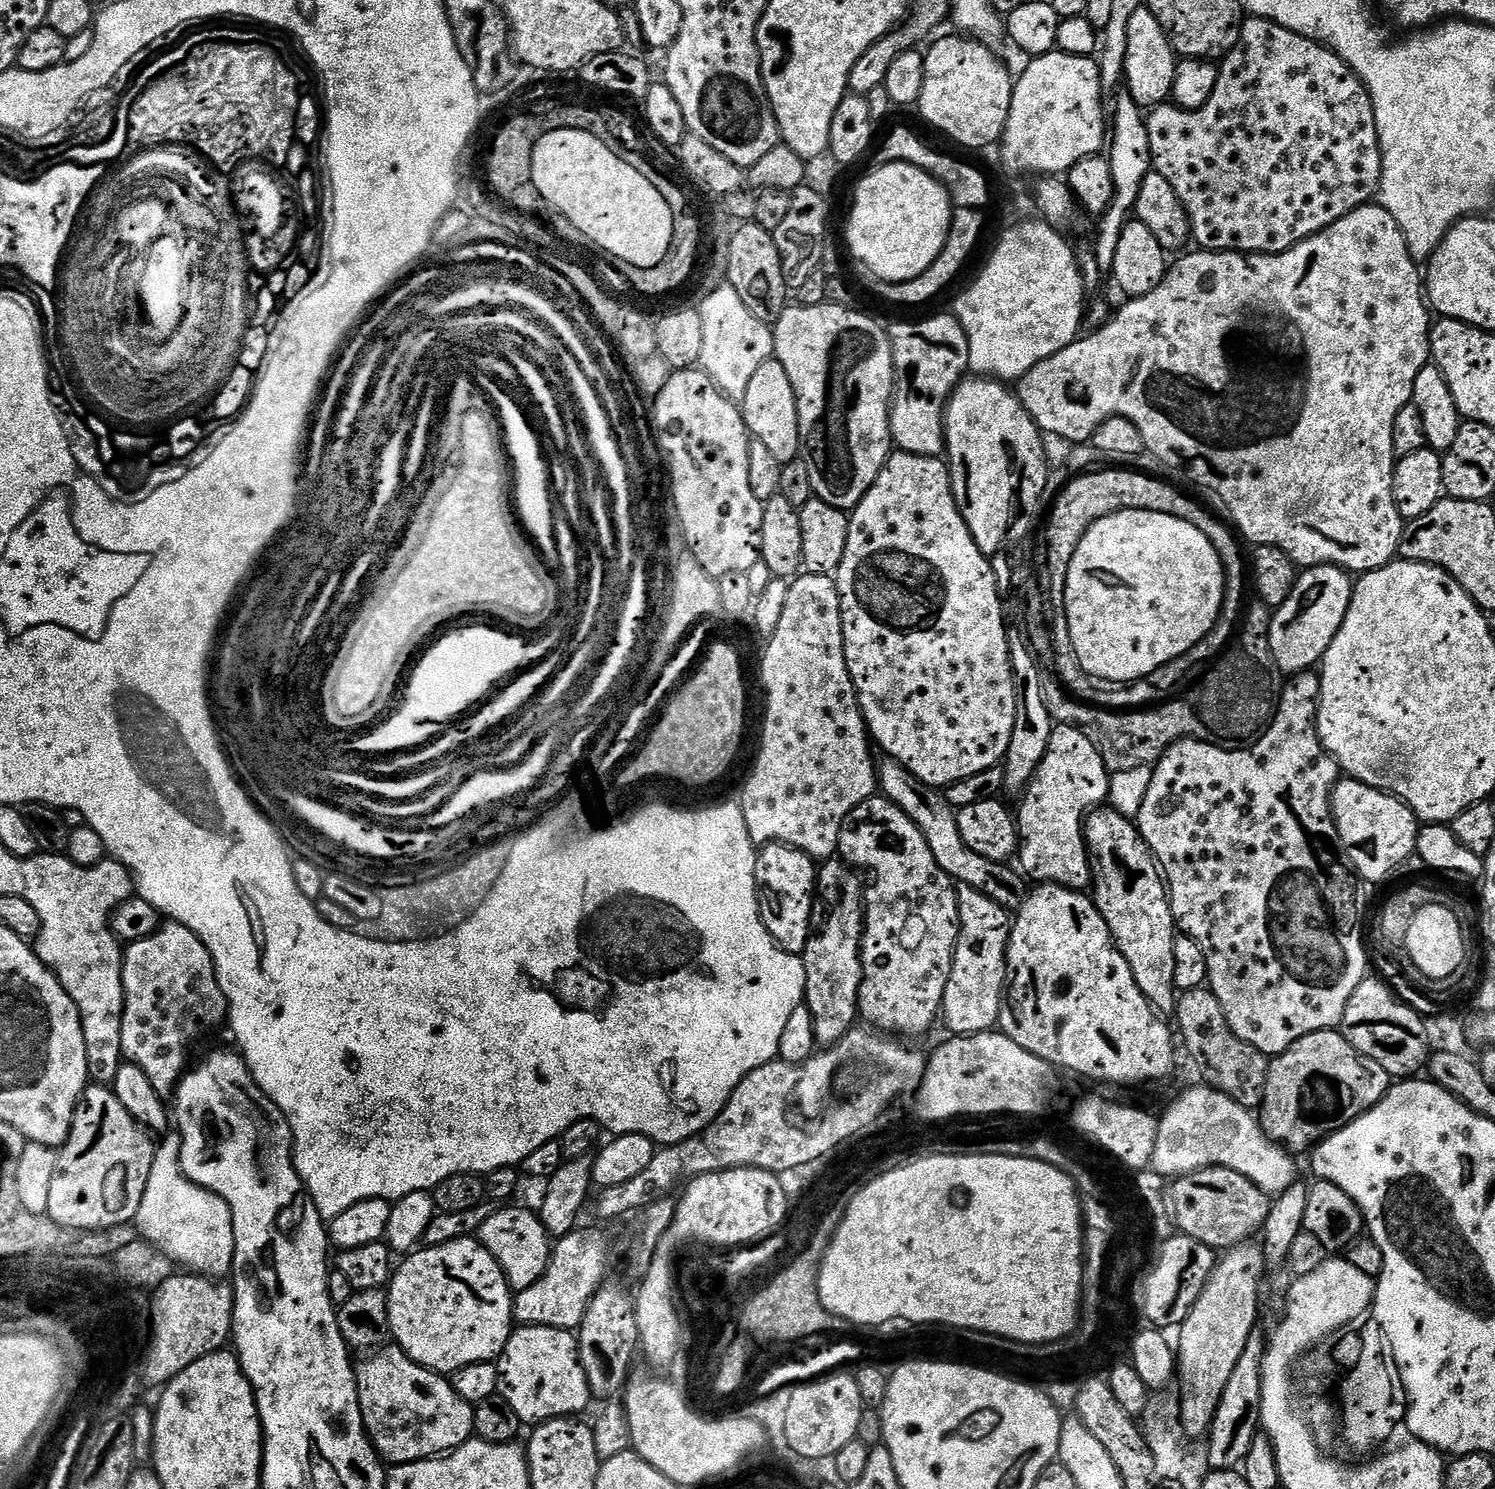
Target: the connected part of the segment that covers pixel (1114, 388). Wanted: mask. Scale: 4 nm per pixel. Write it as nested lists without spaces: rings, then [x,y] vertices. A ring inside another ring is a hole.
[[[1369,202],[1285,252],[1245,254],[1192,250],[1184,255],[1167,269],[1161,284],[1154,290],[1141,297],[1125,299],[1125,304],[1117,312],[1115,309],[1107,324],[1099,325],[1089,336],[1081,335],[1070,346],[1038,362],[1038,366],[1020,377],[1018,395],[1032,421],[1040,427],[1041,433],[1060,434],[1080,446],[1091,441],[1102,422],[1115,416],[1130,418],[1134,426],[1138,426],[1138,434],[1142,434],[1149,453],[1153,452],[1172,468],[1188,472],[1190,479],[1220,495],[1232,515],[1235,531],[1245,541],[1248,539],[1249,545],[1273,544],[1301,569],[1335,564],[1349,574],[1363,574],[1392,563],[1400,551],[1406,523],[1394,502],[1394,470],[1398,459],[1394,454],[1394,418],[1398,418],[1398,410],[1412,403],[1414,378],[1429,364],[1432,350],[1430,308],[1426,303],[1422,272],[1410,258],[1398,222],[1390,218],[1379,202]]]

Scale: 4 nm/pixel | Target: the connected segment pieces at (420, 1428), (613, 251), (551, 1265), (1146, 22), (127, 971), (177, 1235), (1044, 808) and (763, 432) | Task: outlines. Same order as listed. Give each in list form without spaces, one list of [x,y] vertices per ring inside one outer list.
[[[385,1346],[355,1365],[358,1402],[368,1439],[385,1465],[441,1457],[473,1439],[473,1405],[452,1389],[451,1379],[416,1364],[399,1346]]]
[[[559,128],[547,132],[534,146],[532,155],[532,173],[534,186],[538,186],[538,194],[546,198],[553,213],[567,218],[577,233],[581,232],[592,244],[597,244],[604,252],[613,256],[613,261],[639,268],[658,266],[662,258],[670,250],[670,242],[674,230],[678,227],[666,198],[653,186],[634,166],[630,166],[614,150],[610,150],[593,132]]]
[[[584,1226],[577,1227],[575,1232],[570,1233],[568,1236],[561,1236],[555,1241],[552,1257],[548,1259],[548,1269],[542,1274],[542,1278],[538,1278],[538,1282],[534,1282],[534,1286],[530,1286],[526,1290],[515,1293],[514,1296],[514,1316],[521,1325],[537,1324],[538,1326],[550,1326],[551,1328],[567,1328],[569,1330],[579,1329],[582,1318],[586,1314],[586,1310],[590,1306],[590,1302],[594,1298],[594,1294],[599,1292],[602,1285],[605,1283],[606,1275],[608,1272],[608,1240],[596,1228],[584,1228]]]
[[[1146,6],[1131,15],[1126,39],[1123,83],[1134,102],[1138,102],[1145,110],[1151,110],[1156,105],[1165,103],[1172,95],[1178,53],[1168,41],[1166,30],[1162,30],[1158,18],[1154,18],[1154,14]]]
[[[175,922],[161,923],[159,929],[152,936],[147,936],[141,940],[133,940],[123,949],[124,953],[124,1013],[122,1014],[122,1050],[124,1051],[124,1060],[127,1063],[138,1066],[139,1069],[146,1074],[146,1078],[150,1078],[151,1085],[154,1090],[162,1097],[168,1098],[175,1093],[177,1084],[184,1077],[184,1073],[189,1071],[188,1064],[188,1047],[199,1038],[203,1032],[212,1032],[221,1023],[225,1023],[228,1015],[228,999],[222,994],[220,984],[216,980],[216,967],[212,961],[210,950],[206,950],[206,946],[198,937],[186,926]]]
[[[168,1134],[156,1144],[154,1166],[150,1168],[150,1182],[142,1194],[142,1206],[134,1221],[139,1235],[157,1252],[192,1274],[209,1278],[224,1278],[231,1273],[234,1246],[231,1238],[212,1237],[212,1193],[205,1192],[193,1180],[188,1180],[180,1165],[180,1137]]]
[[[1056,724],[1053,727],[1045,756],[1018,800],[1018,868],[1029,881],[1057,884],[1063,888],[1073,888],[1076,892],[1084,892],[1087,884],[1089,887],[1093,883],[1092,866],[1084,842],[1084,821],[1089,812],[1107,801],[1109,779],[1109,770],[1102,762],[1102,754],[1096,747],[1095,740],[1090,739],[1081,728],[1076,728],[1072,724]]]
[[[774,358],[762,362],[742,401],[744,421],[753,440],[762,442],[778,458],[780,465],[797,459],[801,455],[800,427],[798,426],[798,406],[794,386],[786,378],[786,370]]]

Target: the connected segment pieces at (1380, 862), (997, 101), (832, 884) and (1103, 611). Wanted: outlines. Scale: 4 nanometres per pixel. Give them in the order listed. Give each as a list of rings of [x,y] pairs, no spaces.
[[[1341,778],[1336,781],[1336,786],[1332,790],[1332,820],[1340,835],[1340,847],[1344,849],[1348,863],[1356,869],[1361,881],[1368,883],[1369,880],[1372,884],[1380,884],[1395,868],[1400,868],[1408,859],[1413,859],[1416,836],[1420,832],[1421,825],[1412,809],[1388,792],[1372,788],[1368,784],[1363,784],[1361,780]]]
[[[967,34],[955,35],[933,39],[927,45],[929,48],[924,52],[926,78],[922,82],[918,111],[926,123],[957,140],[962,147],[988,148],[1004,135],[1014,76],[1008,73],[1007,66],[992,53],[995,51],[989,45]]]
[[[838,858],[825,861],[817,871],[816,895],[812,901],[811,934],[800,954],[806,970],[805,1004],[814,1019],[819,1047],[832,1047],[857,1023],[864,971],[860,946],[864,936],[864,884],[861,877]]]
[[[1127,508],[1121,512],[1110,514],[1106,518],[1098,518],[1094,526],[1086,530],[1082,542],[1078,542],[1078,550],[1074,550],[1074,558],[1068,567],[1066,574],[1066,590],[1064,591],[1064,605],[1066,606],[1066,618],[1070,622],[1070,642],[1074,642],[1074,654],[1078,654],[1078,662],[1086,674],[1090,674],[1096,680],[1103,680],[1109,685],[1132,684],[1135,680],[1150,678],[1158,666],[1166,666],[1179,661],[1190,649],[1196,648],[1220,617],[1220,611],[1224,605],[1224,567],[1222,558],[1218,558],[1218,550],[1190,522],[1182,518],[1174,518],[1170,514],[1151,512],[1150,510],[1134,510]]]

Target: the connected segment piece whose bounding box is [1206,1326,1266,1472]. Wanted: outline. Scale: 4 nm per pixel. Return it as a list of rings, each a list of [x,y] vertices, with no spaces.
[[[1257,1326],[1246,1338],[1246,1350],[1242,1350],[1242,1358],[1234,1365],[1230,1373],[1230,1382],[1226,1382],[1226,1390],[1222,1390],[1222,1398],[1218,1402],[1218,1410],[1212,1419],[1212,1427],[1206,1433],[1206,1445],[1209,1454],[1209,1466],[1217,1472],[1236,1470],[1241,1467],[1250,1454],[1250,1442],[1258,1435],[1261,1427],[1260,1407],[1262,1406],[1262,1362],[1266,1347],[1266,1332]]]

